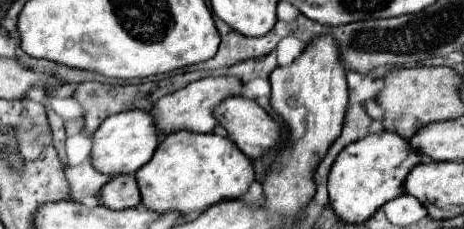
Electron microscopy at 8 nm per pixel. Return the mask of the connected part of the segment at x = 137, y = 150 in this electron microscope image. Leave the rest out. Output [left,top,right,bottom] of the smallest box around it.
[91,109,161,175]

